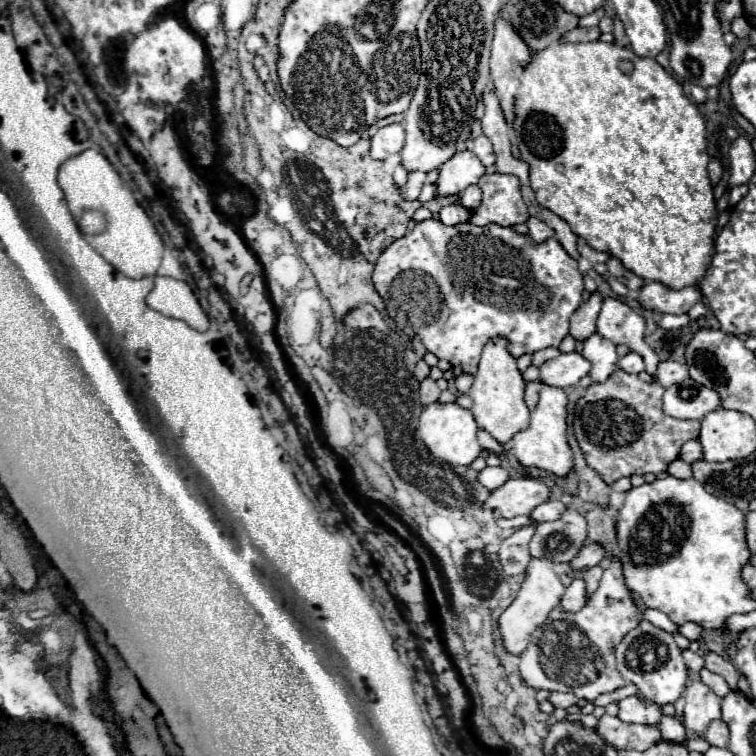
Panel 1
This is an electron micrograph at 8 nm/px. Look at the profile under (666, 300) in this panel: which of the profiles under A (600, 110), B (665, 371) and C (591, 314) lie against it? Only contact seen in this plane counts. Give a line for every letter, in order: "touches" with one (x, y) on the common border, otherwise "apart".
A: touches (669, 287)
B: apart
C: apart

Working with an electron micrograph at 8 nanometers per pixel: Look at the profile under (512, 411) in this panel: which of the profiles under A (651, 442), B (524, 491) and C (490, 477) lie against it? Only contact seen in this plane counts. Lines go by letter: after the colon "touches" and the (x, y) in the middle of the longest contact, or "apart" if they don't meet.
A: apart
B: apart
C: apart

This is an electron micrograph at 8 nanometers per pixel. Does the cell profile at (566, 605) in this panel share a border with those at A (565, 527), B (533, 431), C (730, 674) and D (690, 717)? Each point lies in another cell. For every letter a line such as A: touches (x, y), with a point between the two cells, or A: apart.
A: apart
B: apart
C: apart
D: apart

